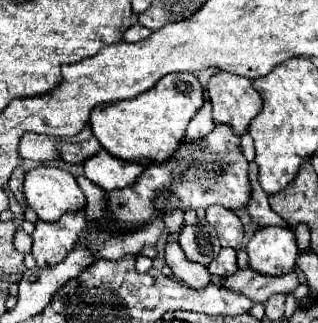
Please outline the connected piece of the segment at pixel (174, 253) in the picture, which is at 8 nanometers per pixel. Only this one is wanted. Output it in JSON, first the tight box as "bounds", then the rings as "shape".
{"bounds":[164,242,210,290],"shape":[[[170,242],[170,250],[164,252],[166,264],[172,268],[174,276],[178,280],[182,280],[186,286],[194,288],[194,290],[204,290],[210,284],[210,274],[208,268],[204,264],[196,264],[190,262],[184,252],[180,250],[178,242]]]}

